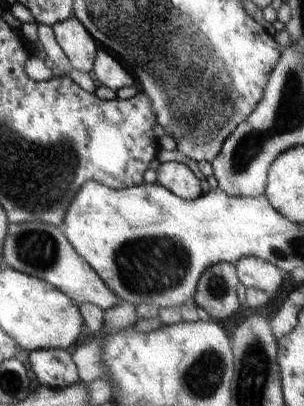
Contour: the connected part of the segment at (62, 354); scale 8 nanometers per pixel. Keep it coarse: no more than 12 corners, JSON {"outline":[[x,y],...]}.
{"outline":[[42,349],[29,355],[36,384],[79,383],[71,352]]}

